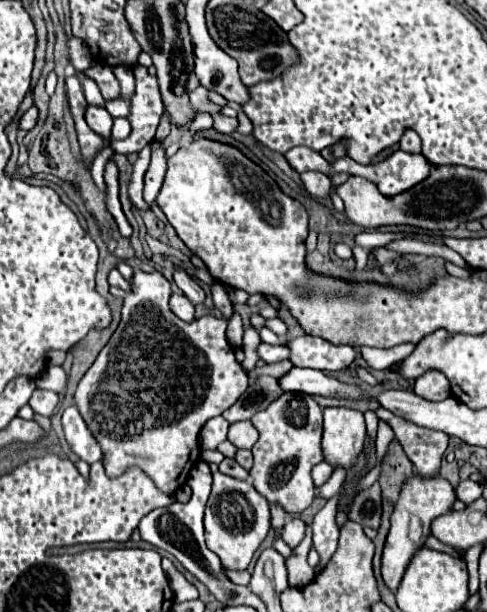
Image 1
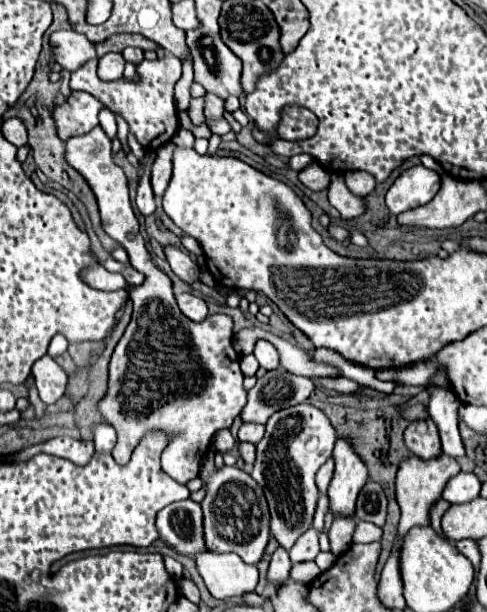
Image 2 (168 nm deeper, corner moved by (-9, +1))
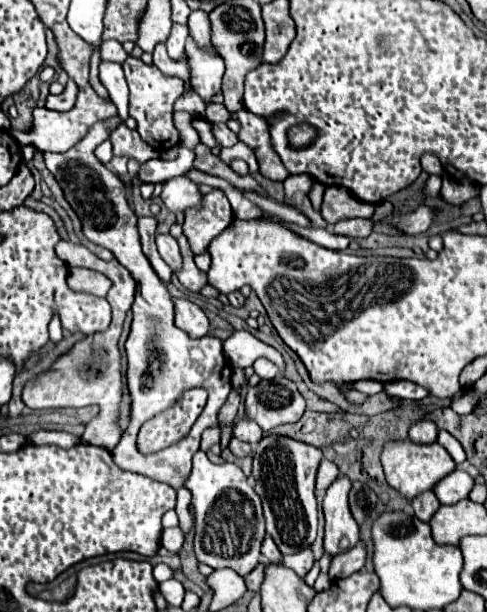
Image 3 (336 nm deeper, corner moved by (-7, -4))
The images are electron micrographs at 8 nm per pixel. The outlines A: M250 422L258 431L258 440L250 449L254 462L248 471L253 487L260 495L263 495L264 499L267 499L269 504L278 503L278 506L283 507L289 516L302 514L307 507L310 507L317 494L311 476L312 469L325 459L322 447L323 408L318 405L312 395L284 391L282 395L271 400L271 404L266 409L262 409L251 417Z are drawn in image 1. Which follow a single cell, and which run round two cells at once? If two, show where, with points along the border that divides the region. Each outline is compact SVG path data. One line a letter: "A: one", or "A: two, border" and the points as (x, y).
A: one

